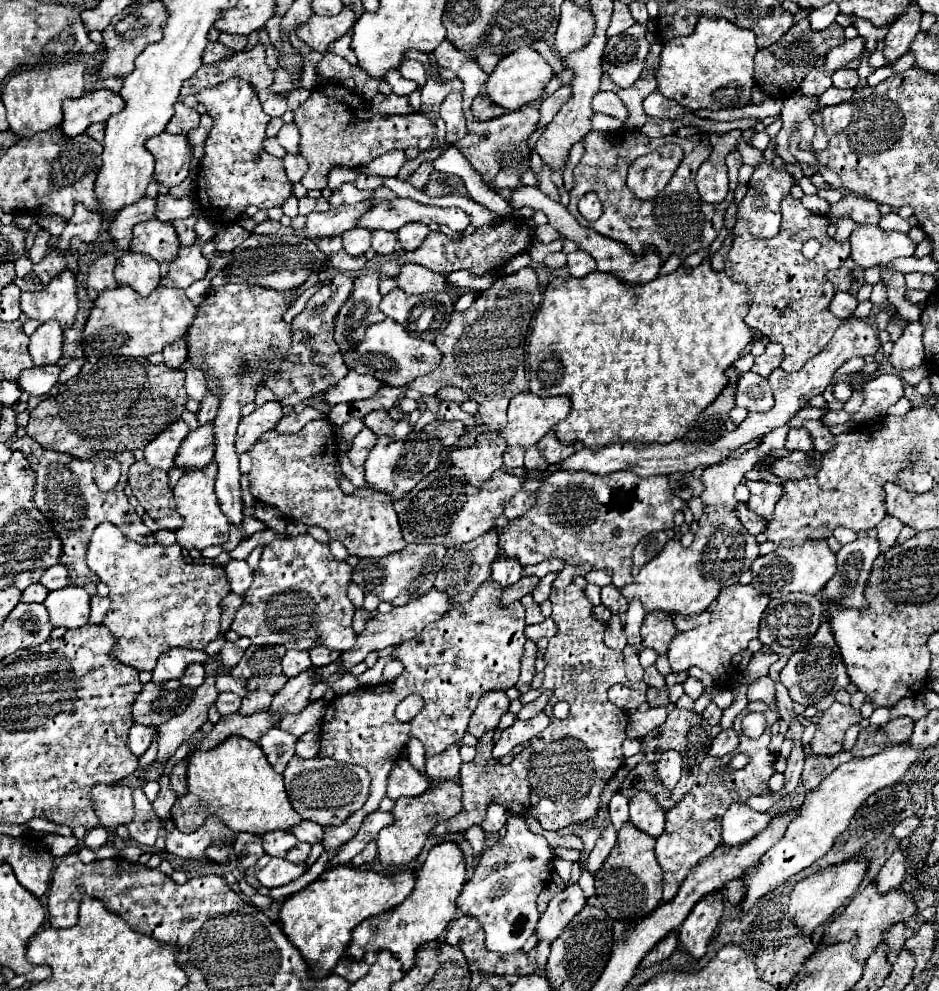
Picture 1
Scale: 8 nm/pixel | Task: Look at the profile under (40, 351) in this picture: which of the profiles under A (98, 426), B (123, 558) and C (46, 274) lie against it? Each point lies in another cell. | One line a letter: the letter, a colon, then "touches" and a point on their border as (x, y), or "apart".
A: apart
B: apart
C: apart

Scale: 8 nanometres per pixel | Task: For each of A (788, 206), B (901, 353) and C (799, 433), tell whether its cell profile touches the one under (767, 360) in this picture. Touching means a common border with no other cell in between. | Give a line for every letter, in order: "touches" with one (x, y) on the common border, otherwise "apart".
A: touches (782, 349)
B: apart
C: apart

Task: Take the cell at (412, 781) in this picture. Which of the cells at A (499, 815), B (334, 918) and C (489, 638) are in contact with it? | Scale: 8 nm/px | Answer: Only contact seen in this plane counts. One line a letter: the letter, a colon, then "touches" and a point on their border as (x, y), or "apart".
A: apart
B: apart
C: touches (388, 776)

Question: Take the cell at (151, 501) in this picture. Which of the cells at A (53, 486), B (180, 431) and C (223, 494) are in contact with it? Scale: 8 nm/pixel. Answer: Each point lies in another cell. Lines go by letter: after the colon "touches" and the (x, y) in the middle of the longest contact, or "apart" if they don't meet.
A: touches (127, 471)
B: touches (155, 466)
C: apart

